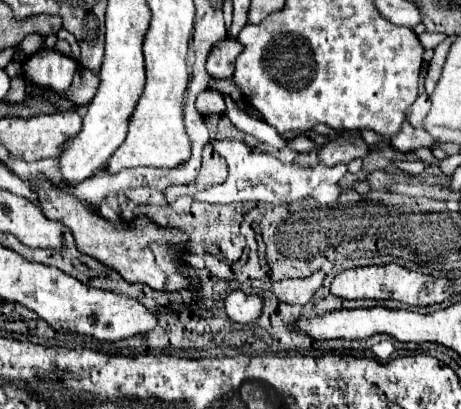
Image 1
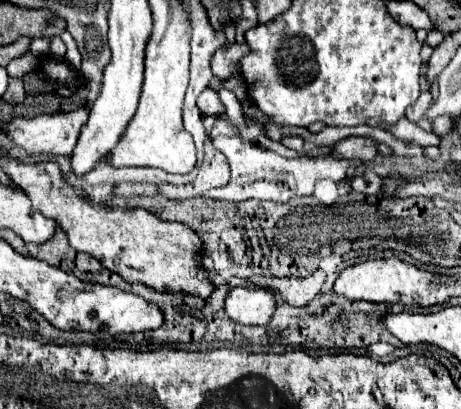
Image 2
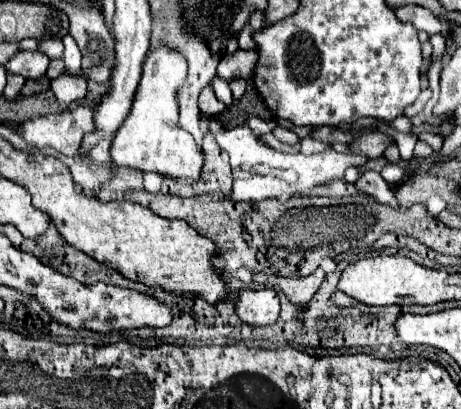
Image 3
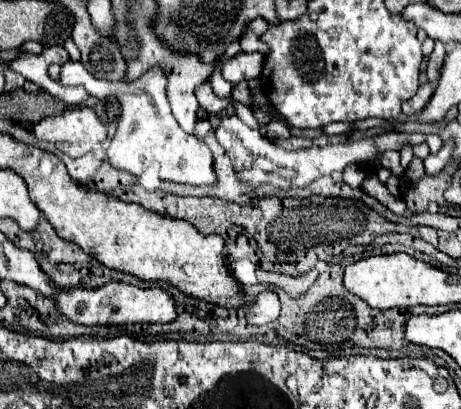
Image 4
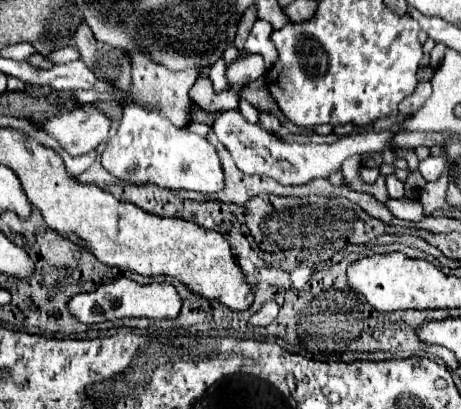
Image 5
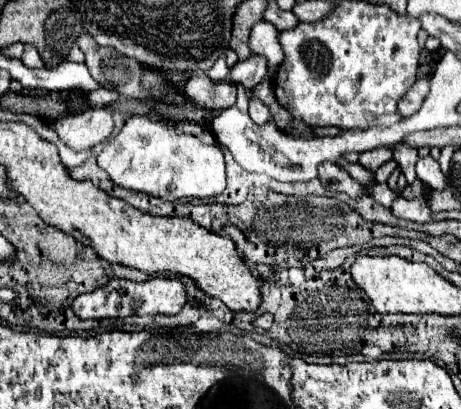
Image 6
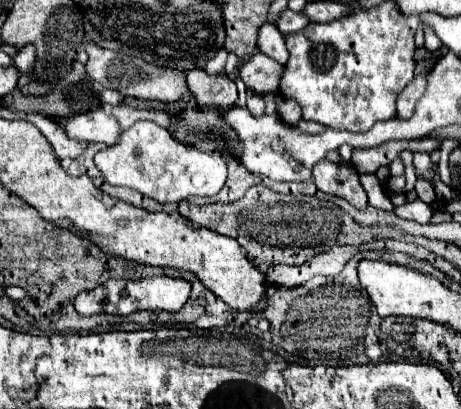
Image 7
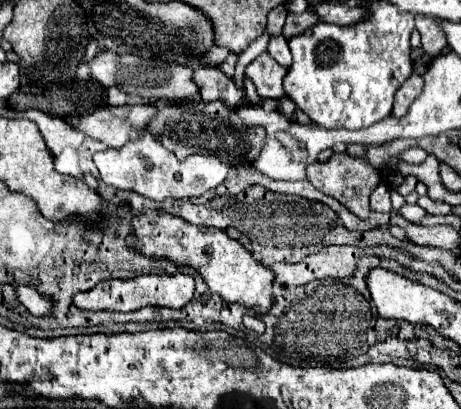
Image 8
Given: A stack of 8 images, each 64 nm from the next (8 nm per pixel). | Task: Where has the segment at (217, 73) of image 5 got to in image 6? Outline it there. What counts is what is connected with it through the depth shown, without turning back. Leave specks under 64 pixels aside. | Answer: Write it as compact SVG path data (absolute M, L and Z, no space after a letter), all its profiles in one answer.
M220 56L214 66L208 70L208 76L218 82L218 80L226 80L228 78L228 66L226 66L226 56Z

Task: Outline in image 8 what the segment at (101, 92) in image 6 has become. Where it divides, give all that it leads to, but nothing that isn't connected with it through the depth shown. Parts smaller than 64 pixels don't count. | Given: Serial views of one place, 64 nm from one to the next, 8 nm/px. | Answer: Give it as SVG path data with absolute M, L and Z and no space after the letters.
M117 86L109 87L107 90L107 103L110 106L124 106L126 104L126 94Z

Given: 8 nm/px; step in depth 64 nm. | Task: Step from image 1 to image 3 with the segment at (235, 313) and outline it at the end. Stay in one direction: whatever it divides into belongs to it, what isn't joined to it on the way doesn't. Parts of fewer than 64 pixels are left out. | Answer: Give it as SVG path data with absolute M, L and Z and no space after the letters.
M242 290L236 294L238 316L252 326L264 326L278 320L280 300L276 290Z

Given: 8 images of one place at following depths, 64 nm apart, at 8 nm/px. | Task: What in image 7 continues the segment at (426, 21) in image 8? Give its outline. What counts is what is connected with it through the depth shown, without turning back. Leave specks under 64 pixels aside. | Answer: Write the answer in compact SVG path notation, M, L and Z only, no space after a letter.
M424 26L424 46L426 46L426 50L430 50L430 52L442 48L440 38L438 38L436 34L432 34L432 30L430 30L428 26Z

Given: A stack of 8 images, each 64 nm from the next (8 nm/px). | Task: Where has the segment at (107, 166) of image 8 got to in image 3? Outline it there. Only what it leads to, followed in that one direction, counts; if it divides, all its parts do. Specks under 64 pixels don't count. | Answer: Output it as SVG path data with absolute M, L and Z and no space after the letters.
M158 48L146 58L136 96L132 100L132 114L128 114L128 120L124 120L124 124L118 128L110 146L110 156L116 166L126 166L142 172L158 172L170 178L200 180L204 150L196 146L194 138L178 124L176 90L184 78L186 60L182 54Z

